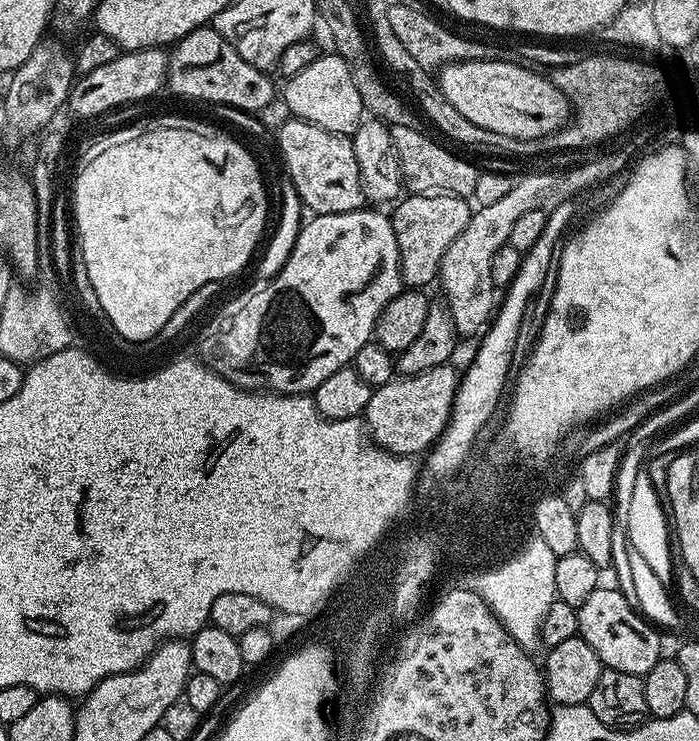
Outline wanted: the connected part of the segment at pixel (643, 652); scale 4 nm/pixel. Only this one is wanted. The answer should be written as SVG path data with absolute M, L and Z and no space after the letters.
M598 586L594 594L590 594L590 598L586 598L586 602L577 608L578 635L588 643L590 650L594 650L594 654L598 654L604 668L622 670L622 674L634 674L642 678L662 658L661 633L637 611L627 595L624 597L616 588L604 587Z

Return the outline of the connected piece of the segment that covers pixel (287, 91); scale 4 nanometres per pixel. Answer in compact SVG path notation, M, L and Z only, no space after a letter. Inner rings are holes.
M335 54L317 55L306 70L287 77L282 84L282 100L291 115L298 120L305 120L322 130L330 130L339 136L351 137L365 115L362 98L358 98L358 89L354 87L354 78L350 78L350 66Z

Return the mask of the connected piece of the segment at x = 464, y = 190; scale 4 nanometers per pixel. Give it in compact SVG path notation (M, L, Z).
M391 126L391 129L404 175L404 186L409 193L472 197L480 172L470 161L455 156L450 149L439 144L439 139L431 140L426 133L420 132L419 127Z

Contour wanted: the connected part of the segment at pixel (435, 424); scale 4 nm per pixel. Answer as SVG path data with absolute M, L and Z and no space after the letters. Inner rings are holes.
M451 363L422 370L417 376L400 376L373 391L362 417L373 444L396 456L419 457L427 453L444 432L452 413L456 388L460 384L458 372Z

